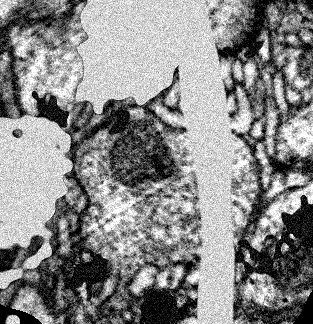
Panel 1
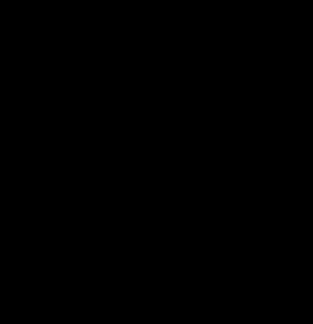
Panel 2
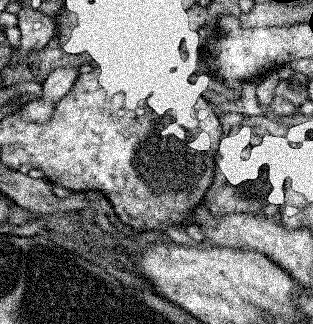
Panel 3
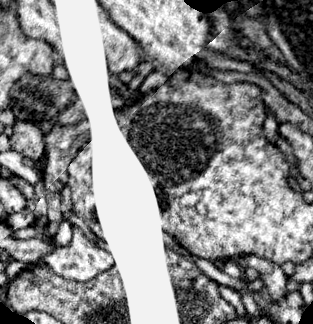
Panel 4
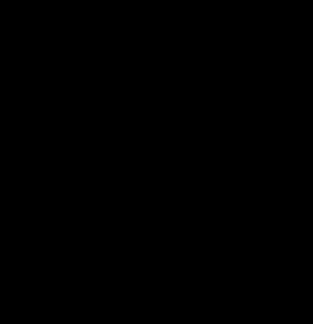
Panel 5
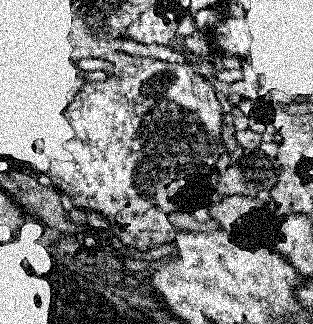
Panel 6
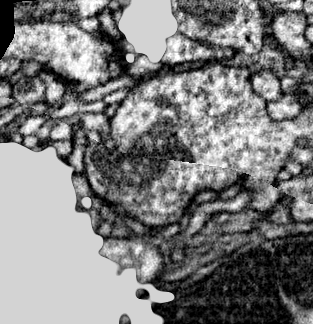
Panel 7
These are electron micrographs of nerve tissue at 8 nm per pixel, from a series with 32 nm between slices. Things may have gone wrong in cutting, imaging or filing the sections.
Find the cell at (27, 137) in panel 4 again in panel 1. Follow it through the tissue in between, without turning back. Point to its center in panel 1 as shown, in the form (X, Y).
(172, 94)

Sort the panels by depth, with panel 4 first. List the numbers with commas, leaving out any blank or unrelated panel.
4, 6, 3, 7, 1

